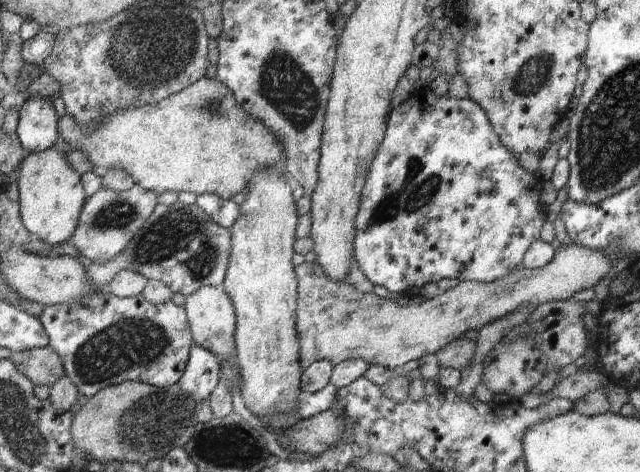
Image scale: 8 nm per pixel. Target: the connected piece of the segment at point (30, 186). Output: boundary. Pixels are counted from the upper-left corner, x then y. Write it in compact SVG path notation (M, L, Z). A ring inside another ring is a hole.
M56 147L29 153L21 163L16 180L19 190L20 215L25 228L49 244L68 241L77 226L86 201L80 174L69 164L67 154Z

